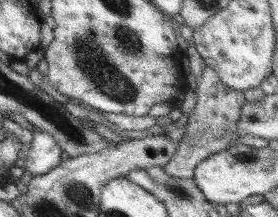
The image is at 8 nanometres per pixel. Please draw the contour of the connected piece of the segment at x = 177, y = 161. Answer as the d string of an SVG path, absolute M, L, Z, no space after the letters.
M206 66L198 78L200 83L195 90L197 101L189 114L190 119L186 124L186 133L178 142L172 159L163 167L164 173L168 177L191 179L198 164L204 162L209 156L226 151L236 143L240 143L236 130L238 130L238 120L240 120L243 105L247 102L244 99L244 94L224 85L210 66Z

